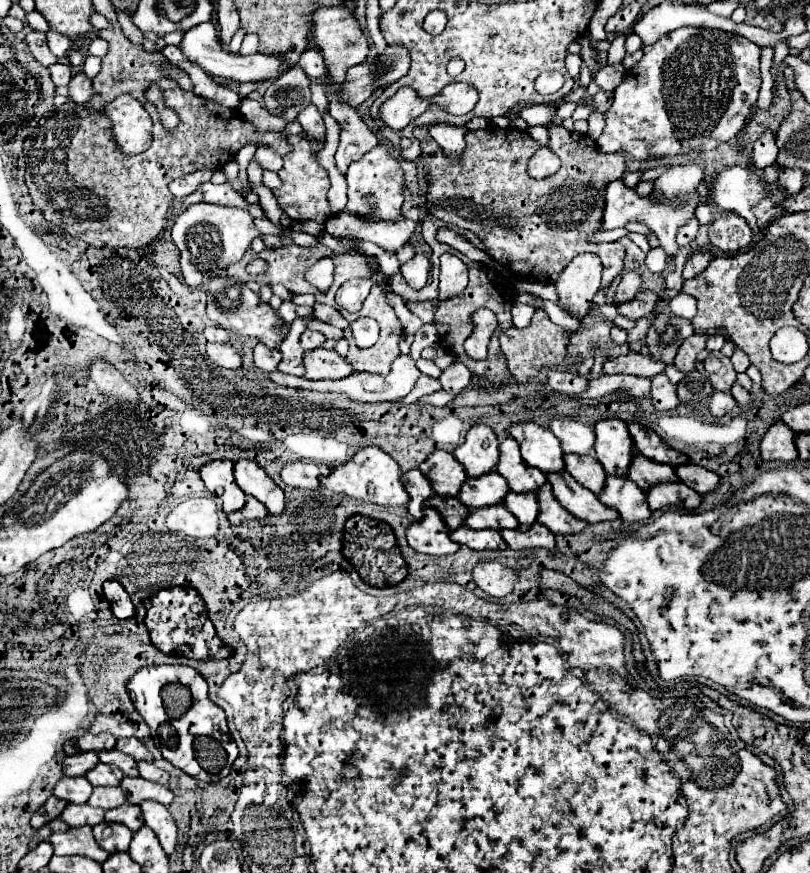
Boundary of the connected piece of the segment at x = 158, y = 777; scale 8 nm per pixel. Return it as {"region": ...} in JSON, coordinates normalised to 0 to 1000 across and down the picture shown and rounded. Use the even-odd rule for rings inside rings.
{"region":[[[172,872],[172,874],[169,874],[169,881],[172,881],[172,888],[174,888],[177,892],[191,895],[191,897],[201,897],[201,899],[209,897],[209,885],[201,883],[201,881],[196,881],[191,874]]]}

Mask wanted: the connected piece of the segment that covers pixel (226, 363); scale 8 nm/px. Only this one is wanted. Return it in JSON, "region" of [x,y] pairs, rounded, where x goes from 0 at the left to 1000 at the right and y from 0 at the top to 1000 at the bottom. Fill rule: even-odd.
{"region":[[[256,393],[256,407],[270,420],[280,420],[280,423],[295,423],[298,420],[295,402],[283,393]]]}

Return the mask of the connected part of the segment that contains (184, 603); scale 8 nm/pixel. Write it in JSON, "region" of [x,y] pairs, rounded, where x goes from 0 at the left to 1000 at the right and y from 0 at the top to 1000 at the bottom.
{"region":[[[228,670],[228,672],[199,675],[196,679],[191,679],[189,684],[184,684],[184,686],[179,688],[179,695],[181,695],[179,716],[181,716],[181,721],[184,721],[186,734],[189,734],[189,739],[191,739],[194,743],[199,743],[201,748],[221,750],[221,753],[231,753],[231,755],[248,755],[248,757],[253,757],[253,755],[280,755],[280,753],[288,750],[288,743],[280,741],[280,739],[270,732],[270,727],[268,727],[268,723],[265,723],[265,718],[263,718],[263,714],[260,714],[260,709],[258,709],[258,704],[256,704],[253,688],[251,688],[251,684],[248,684],[238,672],[231,672],[231,670]]]}

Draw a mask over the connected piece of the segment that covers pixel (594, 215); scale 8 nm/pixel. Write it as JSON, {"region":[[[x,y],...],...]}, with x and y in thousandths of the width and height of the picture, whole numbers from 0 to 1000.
{"region":[[[683,141],[678,148],[678,164],[675,168],[693,182],[693,194],[673,205],[658,205],[651,198],[651,184],[658,180],[660,171],[665,171],[665,164],[651,152],[641,150],[636,145],[616,148],[611,143],[604,143],[601,148],[591,150],[577,150],[574,162],[577,171],[567,187],[554,184],[544,168],[537,164],[535,157],[530,157],[527,148],[512,148],[512,157],[520,159],[522,182],[525,182],[525,196],[530,200],[530,221],[527,221],[527,239],[535,249],[559,255],[569,262],[584,265],[599,281],[599,290],[616,299],[619,304],[628,306],[633,313],[641,313],[641,320],[648,322],[665,322],[665,324],[685,324],[690,313],[698,308],[698,304],[717,288],[730,288],[744,299],[744,324],[737,338],[732,340],[732,347],[747,347],[747,331],[757,324],[757,320],[769,310],[769,297],[772,297],[772,283],[767,278],[730,278],[727,269],[744,262],[744,226],[747,214],[754,207],[762,207],[769,203],[774,194],[773,181],[769,175],[740,175],[740,168],[732,159],[725,155],[710,155],[693,145],[693,141]]]}

